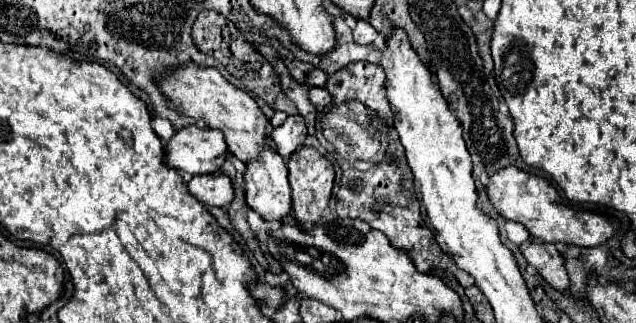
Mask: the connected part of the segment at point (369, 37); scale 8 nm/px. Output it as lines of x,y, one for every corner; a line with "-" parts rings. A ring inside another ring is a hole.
358,20
358,24
356,24
356,28
352,30
352,34
354,34
354,40
358,42
358,44
370,44
370,42
374,42
376,38
378,38
378,32
372,28
372,24
368,24
366,20

